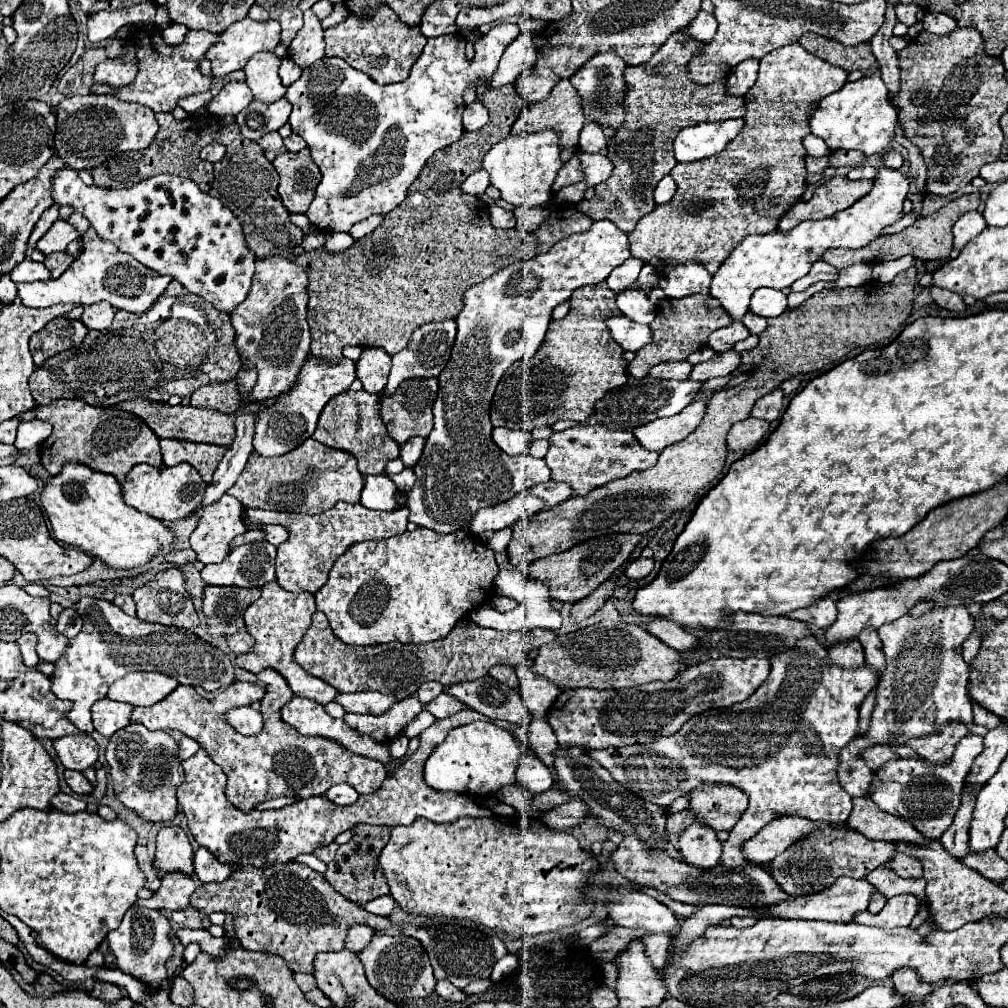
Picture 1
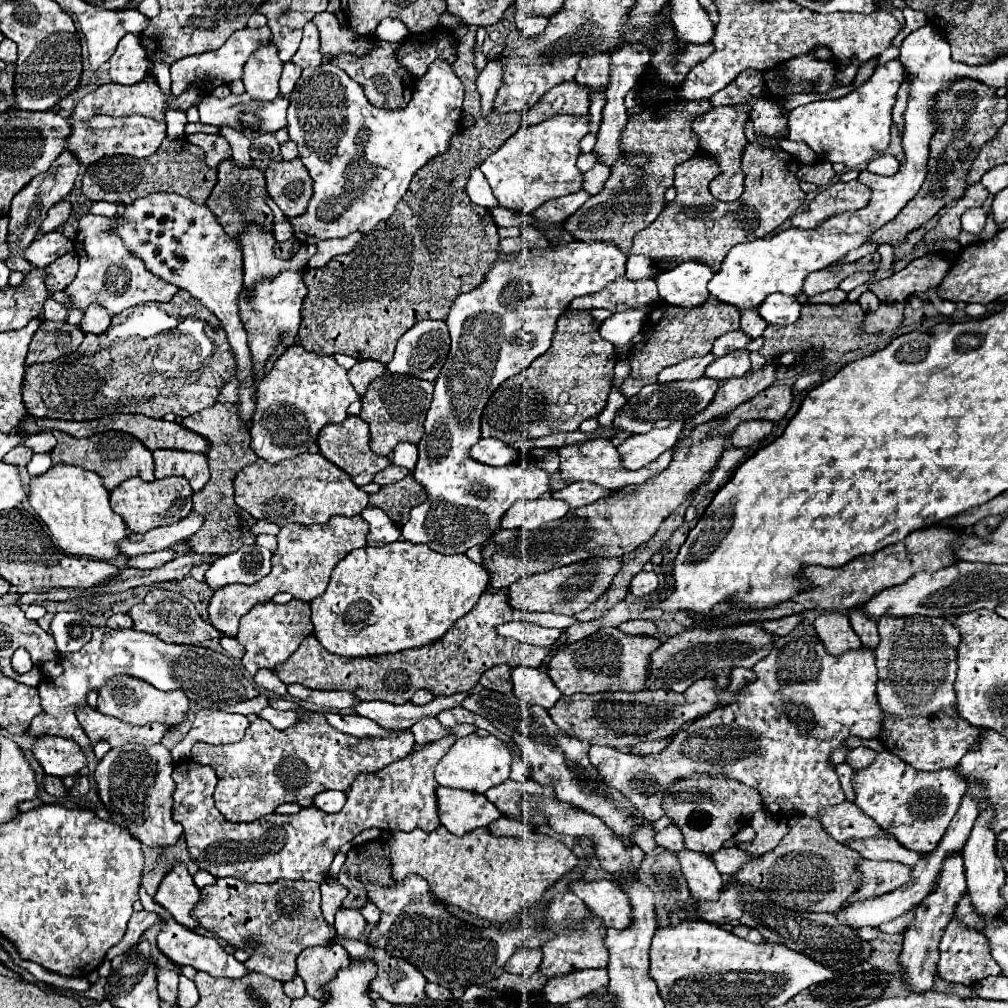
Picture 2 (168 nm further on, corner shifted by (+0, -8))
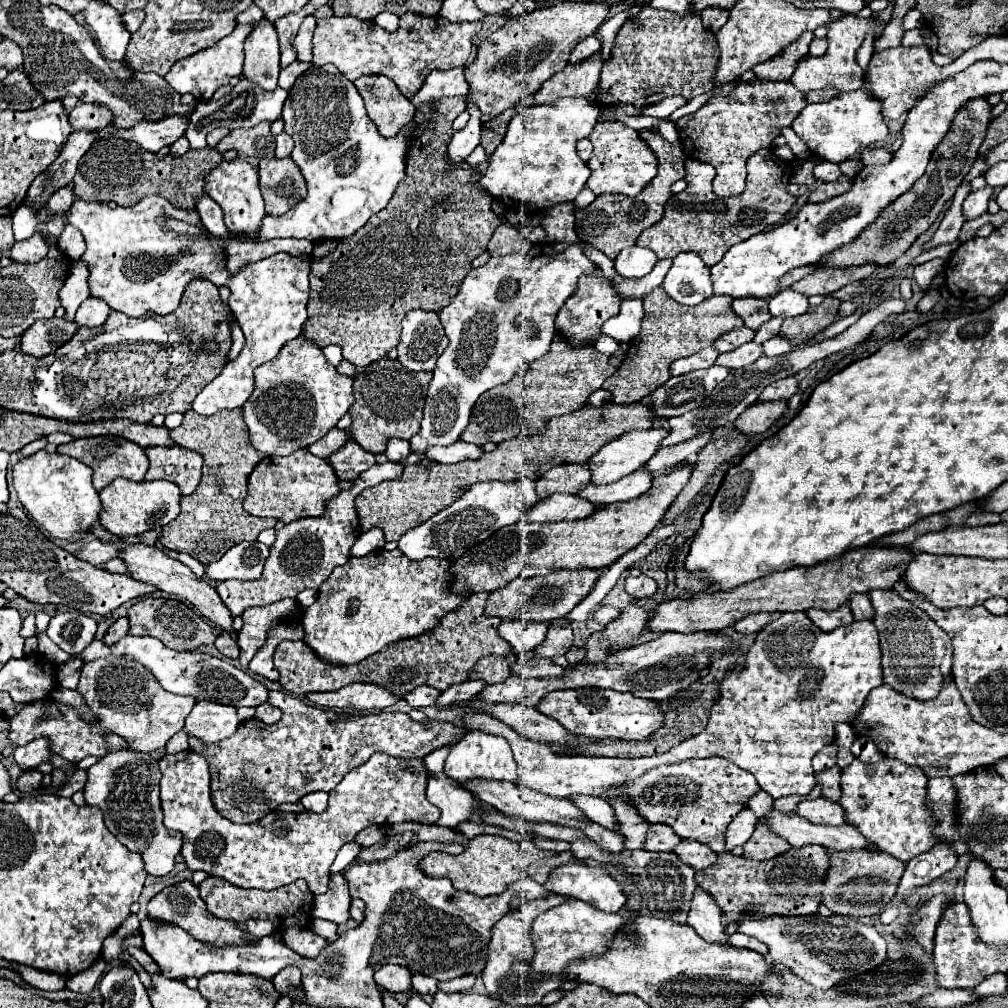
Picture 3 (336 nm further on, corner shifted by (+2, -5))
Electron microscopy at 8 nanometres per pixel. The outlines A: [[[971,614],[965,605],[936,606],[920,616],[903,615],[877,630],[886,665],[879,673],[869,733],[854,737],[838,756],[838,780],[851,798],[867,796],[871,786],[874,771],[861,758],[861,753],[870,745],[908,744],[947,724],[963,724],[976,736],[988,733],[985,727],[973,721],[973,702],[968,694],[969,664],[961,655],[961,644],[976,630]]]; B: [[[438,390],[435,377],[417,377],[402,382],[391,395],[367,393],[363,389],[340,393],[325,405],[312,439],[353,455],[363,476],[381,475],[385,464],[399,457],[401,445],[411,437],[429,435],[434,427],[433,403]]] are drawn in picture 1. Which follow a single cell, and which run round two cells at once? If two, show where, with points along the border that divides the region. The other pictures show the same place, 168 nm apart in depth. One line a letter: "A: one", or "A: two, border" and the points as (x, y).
A: one
B: two, border (380, 394), (378, 413), (384, 422), (386, 432), (399, 446)

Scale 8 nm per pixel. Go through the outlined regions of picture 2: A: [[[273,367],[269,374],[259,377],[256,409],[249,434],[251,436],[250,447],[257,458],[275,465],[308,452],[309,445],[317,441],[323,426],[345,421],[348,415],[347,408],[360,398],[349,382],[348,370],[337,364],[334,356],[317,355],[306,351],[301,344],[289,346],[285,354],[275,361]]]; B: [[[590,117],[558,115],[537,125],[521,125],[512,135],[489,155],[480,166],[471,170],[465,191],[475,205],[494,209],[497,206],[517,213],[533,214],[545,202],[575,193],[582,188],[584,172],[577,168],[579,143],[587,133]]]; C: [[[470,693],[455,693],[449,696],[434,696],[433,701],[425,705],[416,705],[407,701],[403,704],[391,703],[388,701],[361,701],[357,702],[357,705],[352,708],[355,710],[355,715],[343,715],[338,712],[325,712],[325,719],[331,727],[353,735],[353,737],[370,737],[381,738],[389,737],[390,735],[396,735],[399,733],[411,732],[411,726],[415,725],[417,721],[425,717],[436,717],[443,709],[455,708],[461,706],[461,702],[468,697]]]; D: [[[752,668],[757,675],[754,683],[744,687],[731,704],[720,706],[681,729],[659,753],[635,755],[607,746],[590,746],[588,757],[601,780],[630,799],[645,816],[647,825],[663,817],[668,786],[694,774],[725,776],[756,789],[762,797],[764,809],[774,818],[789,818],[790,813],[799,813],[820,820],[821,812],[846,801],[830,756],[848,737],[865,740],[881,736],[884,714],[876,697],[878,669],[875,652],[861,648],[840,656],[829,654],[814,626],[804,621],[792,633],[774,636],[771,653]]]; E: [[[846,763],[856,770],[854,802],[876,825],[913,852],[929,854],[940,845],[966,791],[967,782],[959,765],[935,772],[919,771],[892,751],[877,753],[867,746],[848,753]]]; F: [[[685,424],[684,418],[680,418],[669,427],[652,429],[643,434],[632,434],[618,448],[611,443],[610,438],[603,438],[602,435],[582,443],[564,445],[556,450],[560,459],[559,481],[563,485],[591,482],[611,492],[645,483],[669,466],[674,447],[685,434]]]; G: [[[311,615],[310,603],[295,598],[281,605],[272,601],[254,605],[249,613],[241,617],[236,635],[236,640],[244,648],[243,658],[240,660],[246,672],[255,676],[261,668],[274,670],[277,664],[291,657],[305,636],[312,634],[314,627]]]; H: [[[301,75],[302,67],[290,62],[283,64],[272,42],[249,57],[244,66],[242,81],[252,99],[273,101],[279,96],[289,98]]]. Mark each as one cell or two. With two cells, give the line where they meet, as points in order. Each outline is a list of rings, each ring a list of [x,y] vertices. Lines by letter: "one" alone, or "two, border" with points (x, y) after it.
A: one
B: two, border (480, 166), (479, 168), (498, 205)
C: two, border (355, 714), (371, 718), (385, 728), (409, 728)
D: one
E: two, border (878, 753), (872, 763), (856, 771)
F: two, border (618, 448), (621, 463), (629, 469), (639, 468), (654, 460), (664, 451), (673, 450)
G: one
H: two, border (284, 64), (278, 80), (280, 95)

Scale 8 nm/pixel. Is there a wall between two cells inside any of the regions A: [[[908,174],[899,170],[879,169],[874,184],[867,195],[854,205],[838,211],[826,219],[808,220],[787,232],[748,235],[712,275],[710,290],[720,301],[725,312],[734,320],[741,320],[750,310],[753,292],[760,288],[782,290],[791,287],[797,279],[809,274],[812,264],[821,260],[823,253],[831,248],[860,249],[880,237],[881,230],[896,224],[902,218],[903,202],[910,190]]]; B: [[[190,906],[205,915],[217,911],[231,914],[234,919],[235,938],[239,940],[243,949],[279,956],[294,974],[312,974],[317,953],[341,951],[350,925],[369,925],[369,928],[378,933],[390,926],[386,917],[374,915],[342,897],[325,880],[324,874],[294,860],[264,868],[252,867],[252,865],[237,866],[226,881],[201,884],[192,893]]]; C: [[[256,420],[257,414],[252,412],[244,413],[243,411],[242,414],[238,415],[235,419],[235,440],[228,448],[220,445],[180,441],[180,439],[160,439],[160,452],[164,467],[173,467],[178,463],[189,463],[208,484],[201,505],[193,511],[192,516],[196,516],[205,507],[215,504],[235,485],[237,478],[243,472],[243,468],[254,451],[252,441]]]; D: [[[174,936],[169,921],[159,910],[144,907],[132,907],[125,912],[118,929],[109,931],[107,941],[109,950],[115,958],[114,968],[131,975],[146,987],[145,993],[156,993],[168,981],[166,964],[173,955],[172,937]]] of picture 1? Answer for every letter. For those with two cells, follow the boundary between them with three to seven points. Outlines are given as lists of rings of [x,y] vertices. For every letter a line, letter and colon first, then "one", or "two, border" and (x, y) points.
A: one
B: one
C: two, border (227, 448), (217, 463), (208, 484)
D: one

